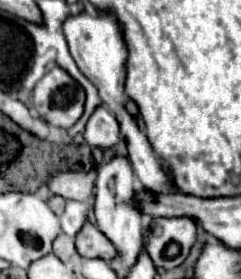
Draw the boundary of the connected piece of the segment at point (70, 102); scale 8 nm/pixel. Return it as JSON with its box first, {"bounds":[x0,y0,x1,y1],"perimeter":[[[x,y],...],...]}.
{"bounds":[34,66,84,128],"perimeter":[[[54,66],[34,88],[34,106],[50,126],[70,128],[84,112],[84,88],[60,66]]]}

